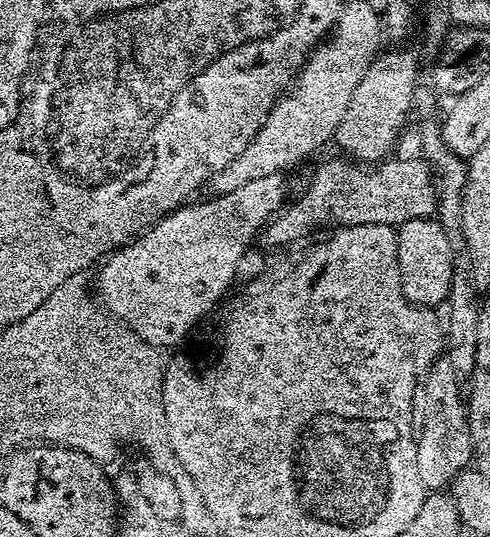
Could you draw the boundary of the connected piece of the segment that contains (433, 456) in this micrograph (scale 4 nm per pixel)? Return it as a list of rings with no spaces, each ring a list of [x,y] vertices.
[[[441,355],[437,357],[424,380],[424,390],[426,391],[424,426],[420,432],[420,442],[418,443],[418,479],[422,479],[424,488],[428,491],[440,491],[445,487],[451,486],[454,478],[463,469],[469,468],[474,461],[466,393],[463,388],[460,390],[460,385],[462,385],[462,378],[457,371],[454,371],[453,364],[450,363],[448,356]]]

